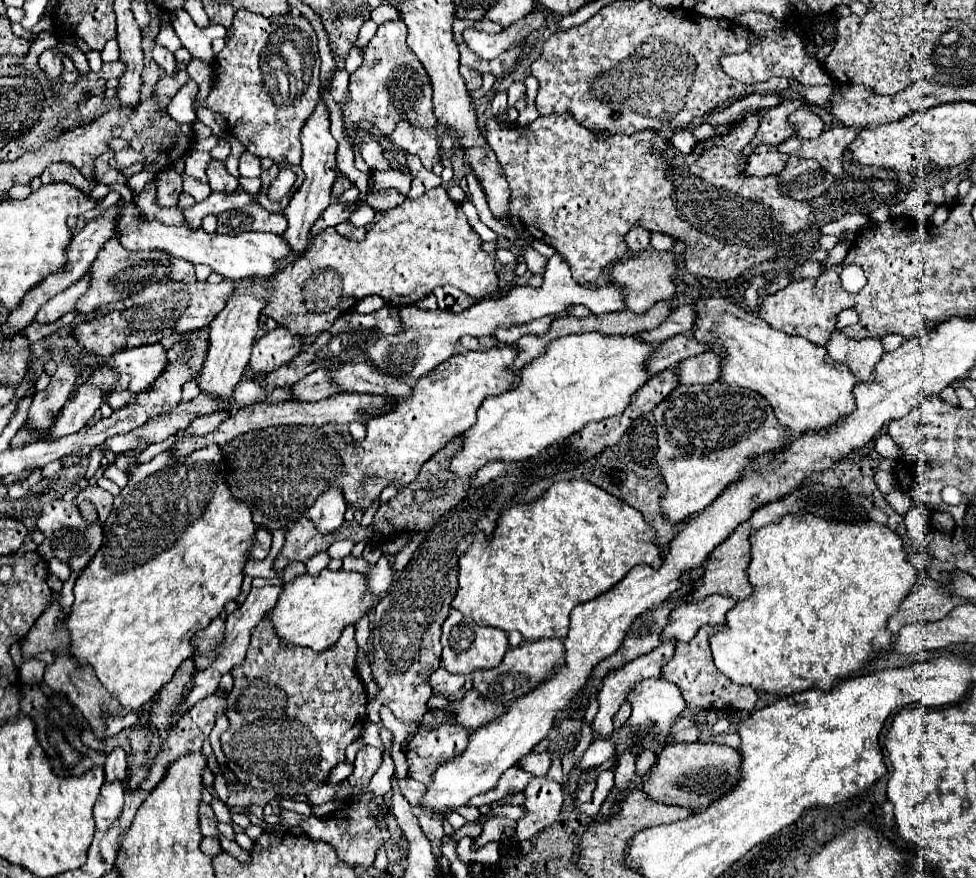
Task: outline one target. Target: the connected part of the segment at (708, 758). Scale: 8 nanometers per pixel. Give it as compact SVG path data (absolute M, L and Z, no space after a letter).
M691 742L691 744L667 744L657 756L653 768L641 778L641 790L653 800L669 806L683 808L705 808L713 800L721 798L731 790L739 778L739 754L729 746L713 742Z

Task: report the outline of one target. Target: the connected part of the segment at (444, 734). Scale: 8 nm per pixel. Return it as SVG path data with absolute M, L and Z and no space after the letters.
M453 720L437 730L421 730L421 734L415 734L413 742L405 748L409 764L407 776L429 786L433 766L439 766L453 754L461 754L461 750L465 750L465 742L469 742L469 732L461 730Z

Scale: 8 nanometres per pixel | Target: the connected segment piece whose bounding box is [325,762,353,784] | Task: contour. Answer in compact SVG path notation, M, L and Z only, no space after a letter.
M341 762L337 768L331 770L331 776L327 776L327 782L325 782L325 784L337 784L337 782L343 782L343 780L353 772L351 768L353 768L351 764Z

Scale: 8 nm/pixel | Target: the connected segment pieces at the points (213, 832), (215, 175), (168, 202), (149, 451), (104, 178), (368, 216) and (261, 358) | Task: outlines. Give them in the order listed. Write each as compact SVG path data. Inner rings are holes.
M201 802L201 806L199 806L199 826L201 826L203 836L219 836L217 820L215 820L215 814L211 810L211 804Z
M211 160L211 164L207 166L207 176L209 176L209 186L213 192L235 192L239 188L239 180L235 176L231 176L225 168L225 162L217 162Z
M165 168L155 176L157 184L157 204L159 206L176 206L181 192L183 192L183 180L175 168Z
M177 434L169 436L165 441L160 443L151 444L143 452L141 452L137 457L136 461L138 463L149 462L156 455L168 451L169 448L177 441Z
M107 150L107 152L101 154L99 158L95 158L95 180L97 180L99 184L113 184L115 180L127 184L127 178L123 178L123 176L117 172L117 168L111 168L109 158L111 158L111 150Z
M359 206L359 208L355 208L355 212L351 212L349 222L355 224L355 226L367 226L367 224L373 222L373 218L375 218L375 210L373 208Z
M279 326L253 344L249 368L257 376L269 374L271 370L277 370L279 366L291 362L291 358L295 358L295 354L301 352L301 342L301 336L291 336L289 330Z

